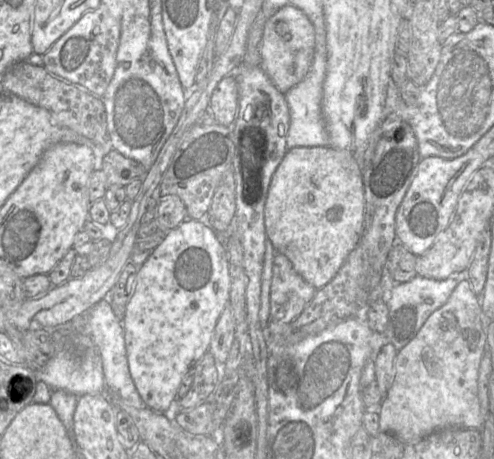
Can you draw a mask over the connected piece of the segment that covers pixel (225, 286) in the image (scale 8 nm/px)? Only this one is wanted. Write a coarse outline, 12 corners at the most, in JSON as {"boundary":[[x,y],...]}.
{"boundary":[[186,218],[139,267],[122,324],[147,407],[178,389],[229,305],[225,243]]}

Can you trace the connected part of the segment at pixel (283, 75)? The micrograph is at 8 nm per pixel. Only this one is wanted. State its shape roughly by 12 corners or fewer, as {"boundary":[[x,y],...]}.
{"boundary":[[287,4],[265,22],[261,68],[286,94],[308,73],[313,24]]}

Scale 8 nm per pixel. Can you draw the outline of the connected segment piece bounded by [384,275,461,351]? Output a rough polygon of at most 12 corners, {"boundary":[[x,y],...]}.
{"boundary":[[417,275],[396,283],[384,334],[398,351],[459,282]]}

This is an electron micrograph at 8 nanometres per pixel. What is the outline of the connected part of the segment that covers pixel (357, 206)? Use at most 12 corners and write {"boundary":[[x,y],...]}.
{"boundary":[[289,149],[265,204],[276,252],[316,289],[359,245],[362,169]]}

